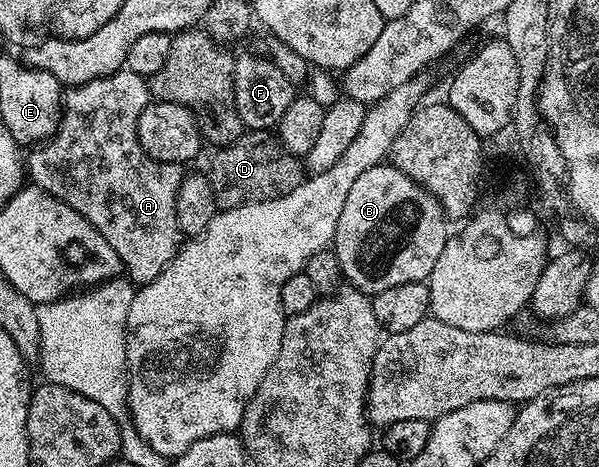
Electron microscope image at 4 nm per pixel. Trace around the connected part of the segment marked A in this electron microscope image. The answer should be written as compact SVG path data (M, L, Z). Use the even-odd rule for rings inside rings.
M126 68L100 78L94 78L80 86L67 86L63 91L63 108L59 115L59 127L56 128L55 135L47 139L46 142L36 145L32 149L35 151L31 155L28 153L25 158L25 170L30 181L34 185L40 186L45 192L49 192L53 197L69 204L69 208L81 212L81 216L85 216L85 220L89 220L89 224L93 224L93 228L97 228L97 232L101 232L101 236L105 236L105 240L109 240L113 252L117 252L120 267L125 271L126 277L135 283L136 287L152 282L170 264L181 245L181 231L177 220L177 194L185 177L184 167L178 162L153 160L147 155L145 148L141 148L141 144L137 140L137 120L141 116L141 112L145 112L150 101L152 101L152 96L148 79Z

